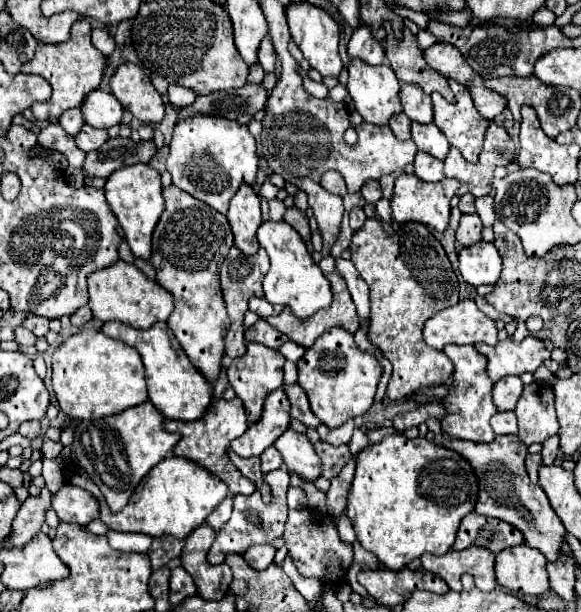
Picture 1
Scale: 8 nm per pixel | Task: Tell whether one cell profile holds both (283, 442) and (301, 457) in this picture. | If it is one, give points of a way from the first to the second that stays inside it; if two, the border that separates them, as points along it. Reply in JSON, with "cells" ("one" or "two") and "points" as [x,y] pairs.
{"cells":"one","points":[[292,450]]}

